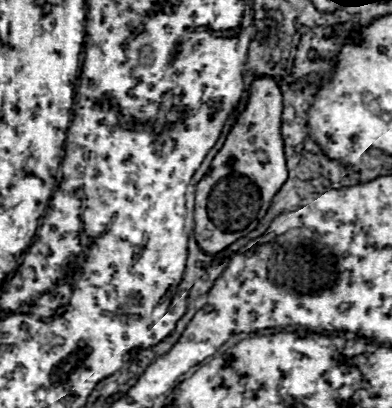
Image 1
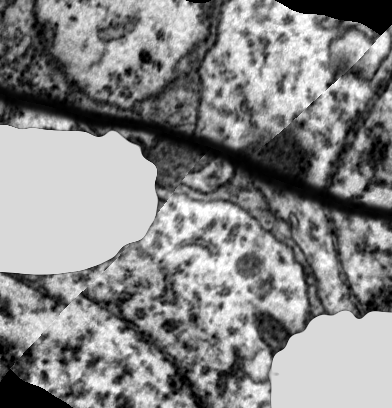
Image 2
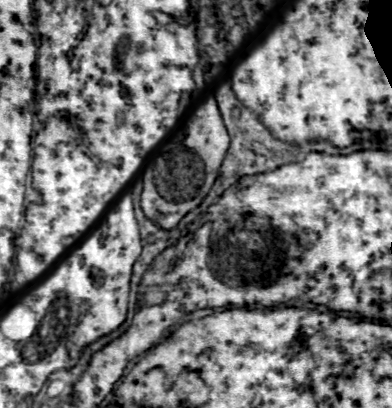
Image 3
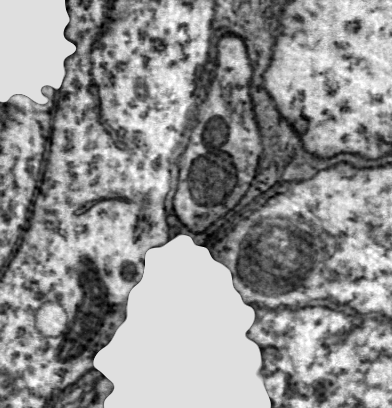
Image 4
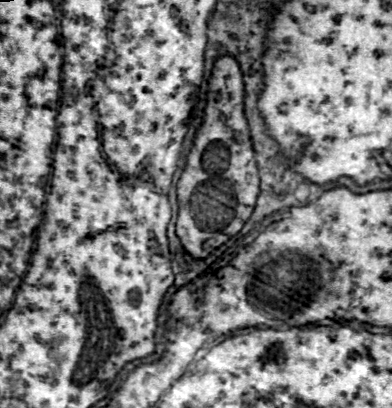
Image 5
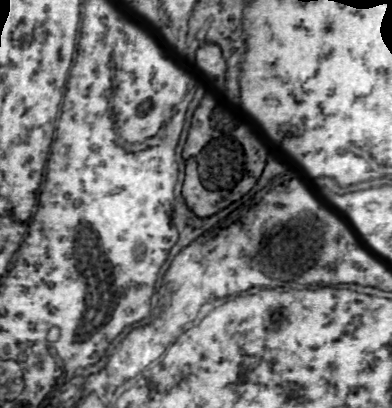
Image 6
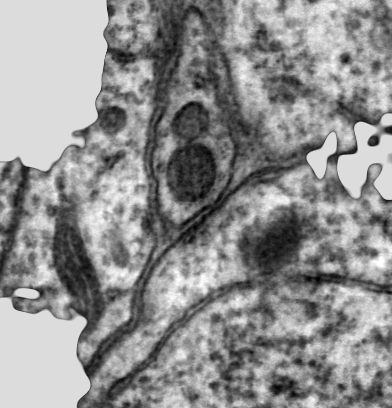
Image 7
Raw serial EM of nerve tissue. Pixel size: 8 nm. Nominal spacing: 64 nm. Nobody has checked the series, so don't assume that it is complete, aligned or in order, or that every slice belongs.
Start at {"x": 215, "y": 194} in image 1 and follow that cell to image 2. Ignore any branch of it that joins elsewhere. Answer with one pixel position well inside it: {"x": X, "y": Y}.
{"x": 168, "y": 156}

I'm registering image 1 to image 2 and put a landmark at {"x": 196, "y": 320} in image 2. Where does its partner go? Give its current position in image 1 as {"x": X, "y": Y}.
{"x": 72, "y": 267}

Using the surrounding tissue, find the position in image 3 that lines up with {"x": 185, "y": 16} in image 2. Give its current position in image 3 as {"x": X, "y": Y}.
{"x": 348, "y": 112}

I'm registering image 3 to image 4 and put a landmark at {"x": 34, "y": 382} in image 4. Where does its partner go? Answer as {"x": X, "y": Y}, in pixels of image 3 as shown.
{"x": 4, "y": 384}

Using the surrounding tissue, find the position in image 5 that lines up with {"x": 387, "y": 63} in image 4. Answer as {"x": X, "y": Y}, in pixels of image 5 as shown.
{"x": 386, "y": 82}

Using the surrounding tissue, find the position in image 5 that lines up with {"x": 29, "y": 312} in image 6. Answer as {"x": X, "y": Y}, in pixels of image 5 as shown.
{"x": 32, "y": 350}

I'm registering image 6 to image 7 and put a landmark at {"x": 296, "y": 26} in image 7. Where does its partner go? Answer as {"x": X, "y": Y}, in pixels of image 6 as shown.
{"x": 311, "y": 60}

